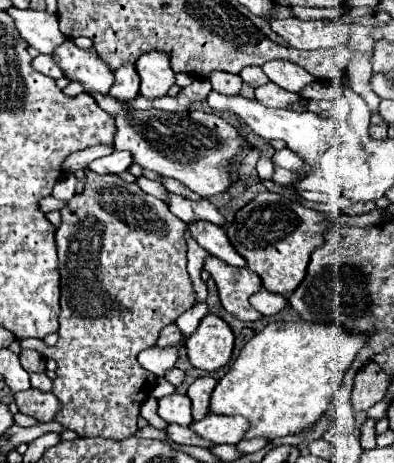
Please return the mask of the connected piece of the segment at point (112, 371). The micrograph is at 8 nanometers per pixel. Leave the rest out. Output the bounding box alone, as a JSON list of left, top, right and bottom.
[19,169,197,439]

